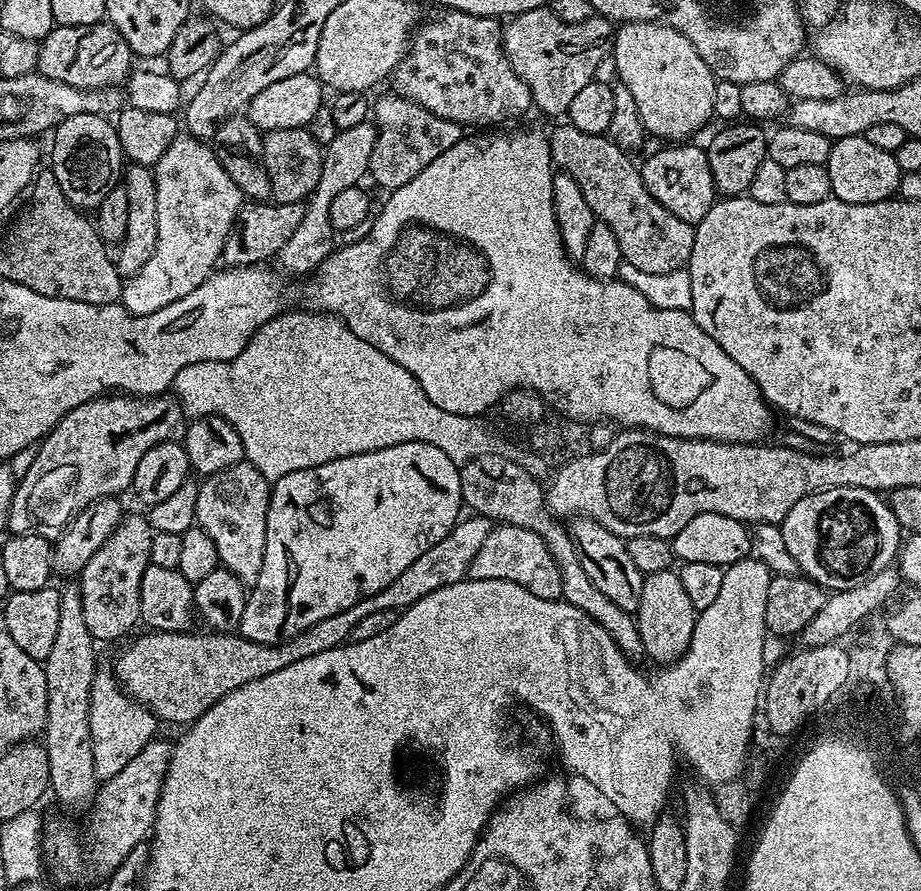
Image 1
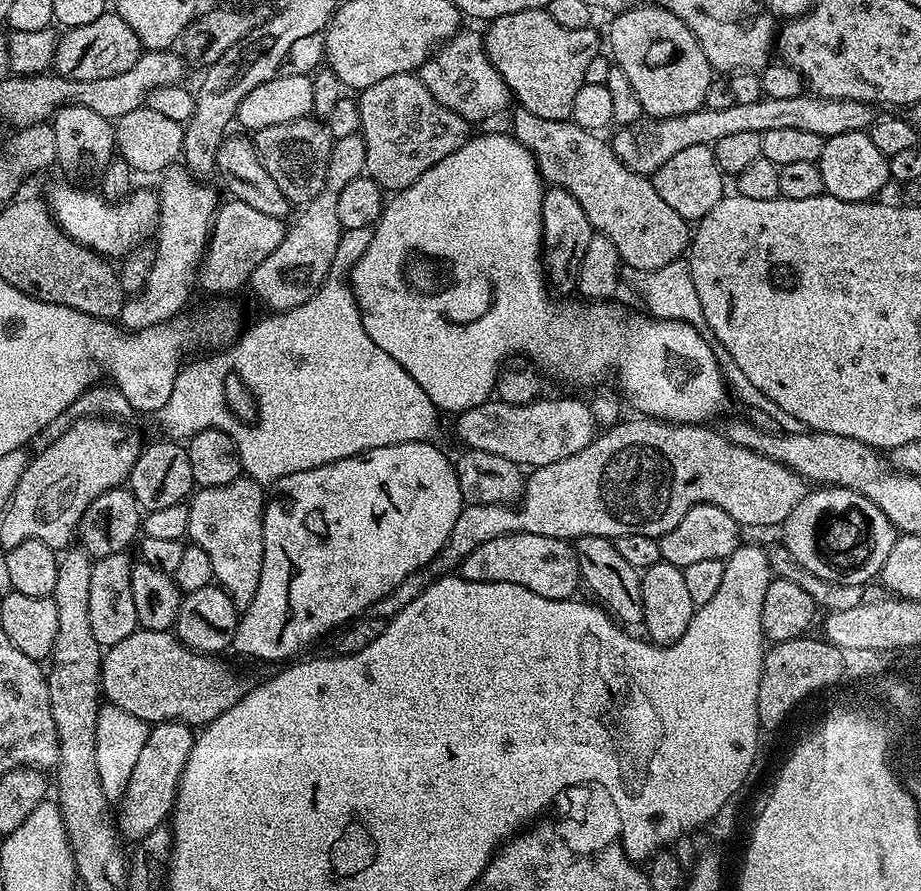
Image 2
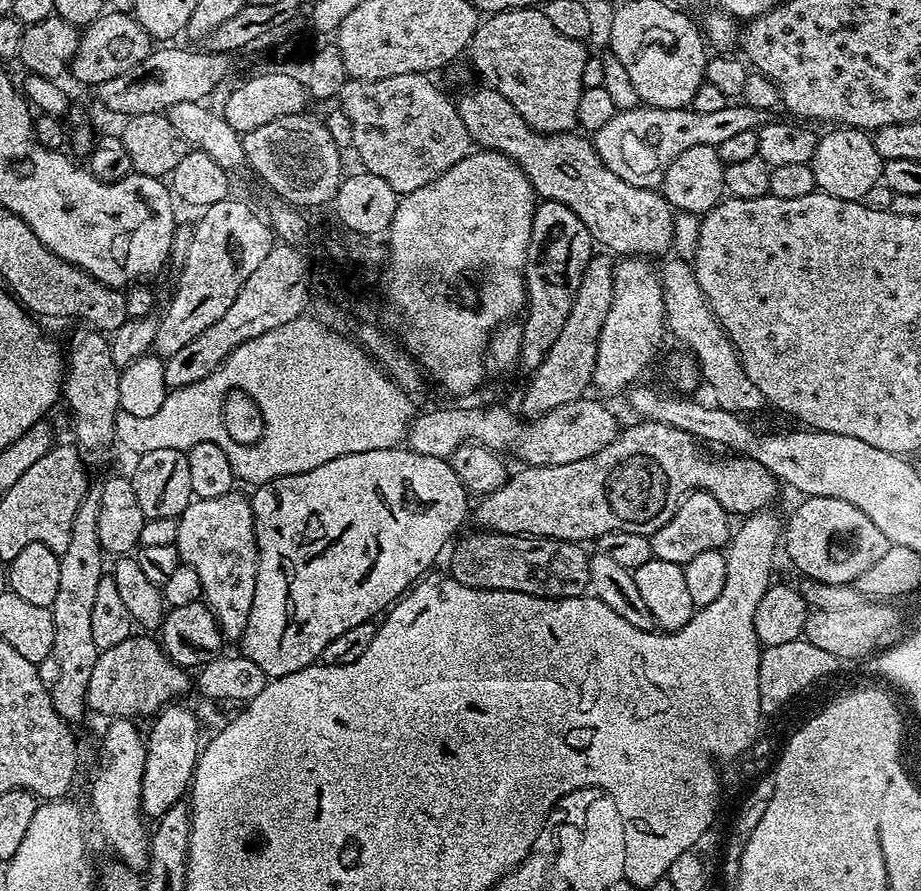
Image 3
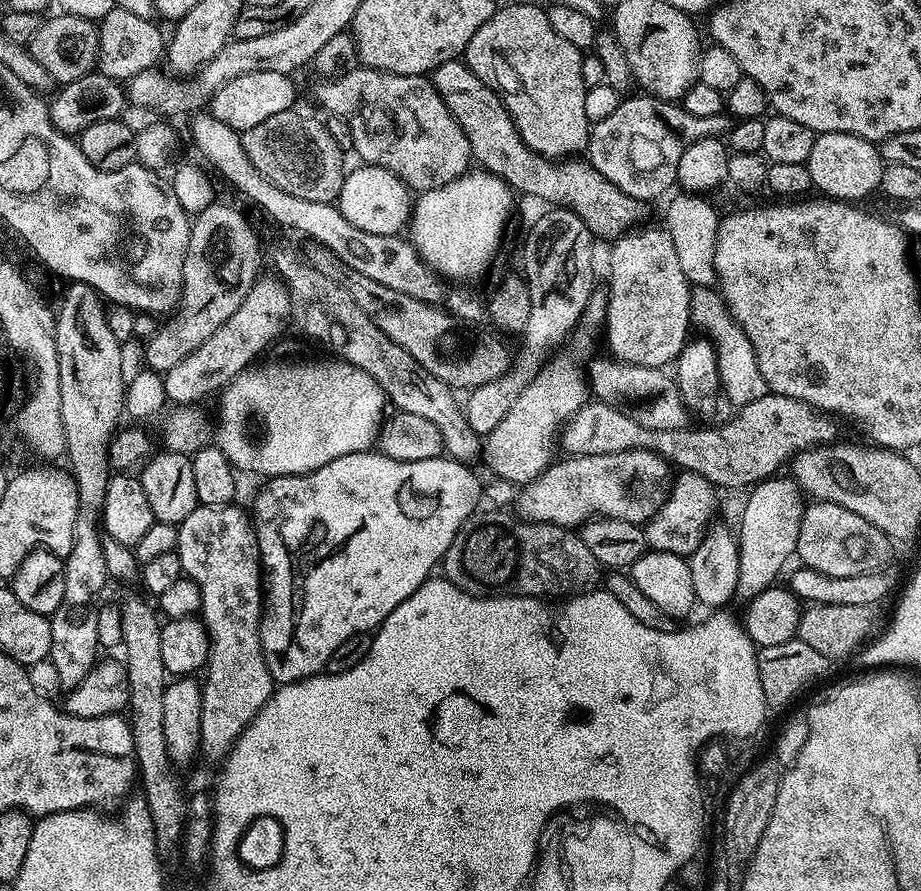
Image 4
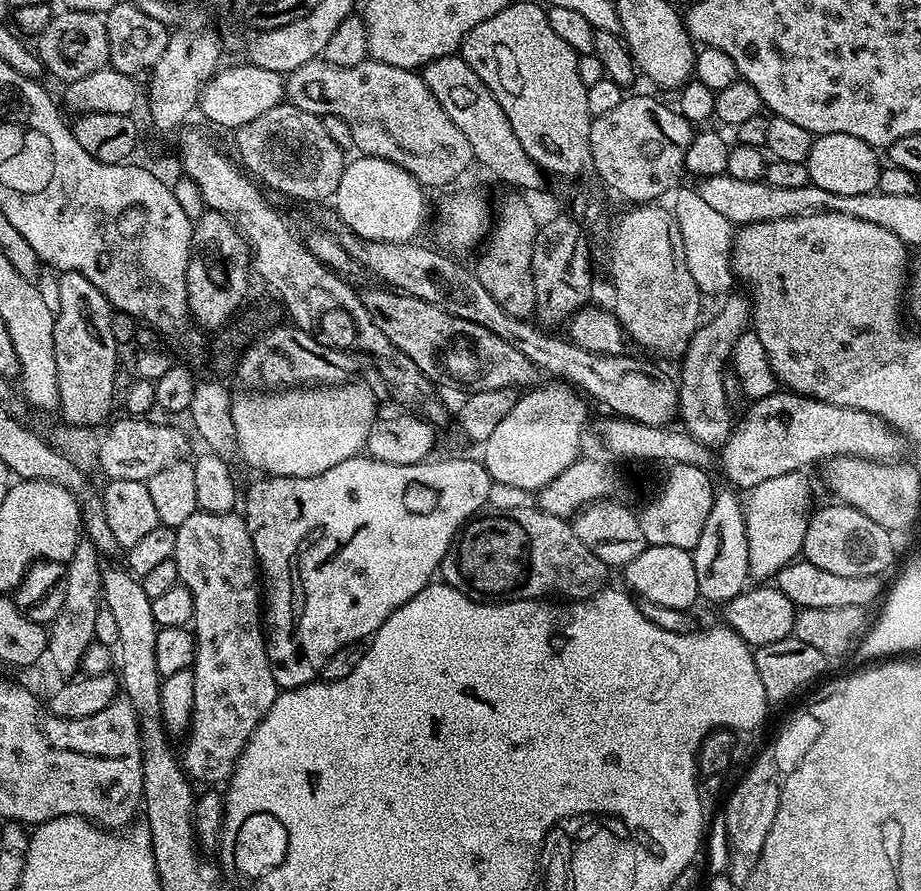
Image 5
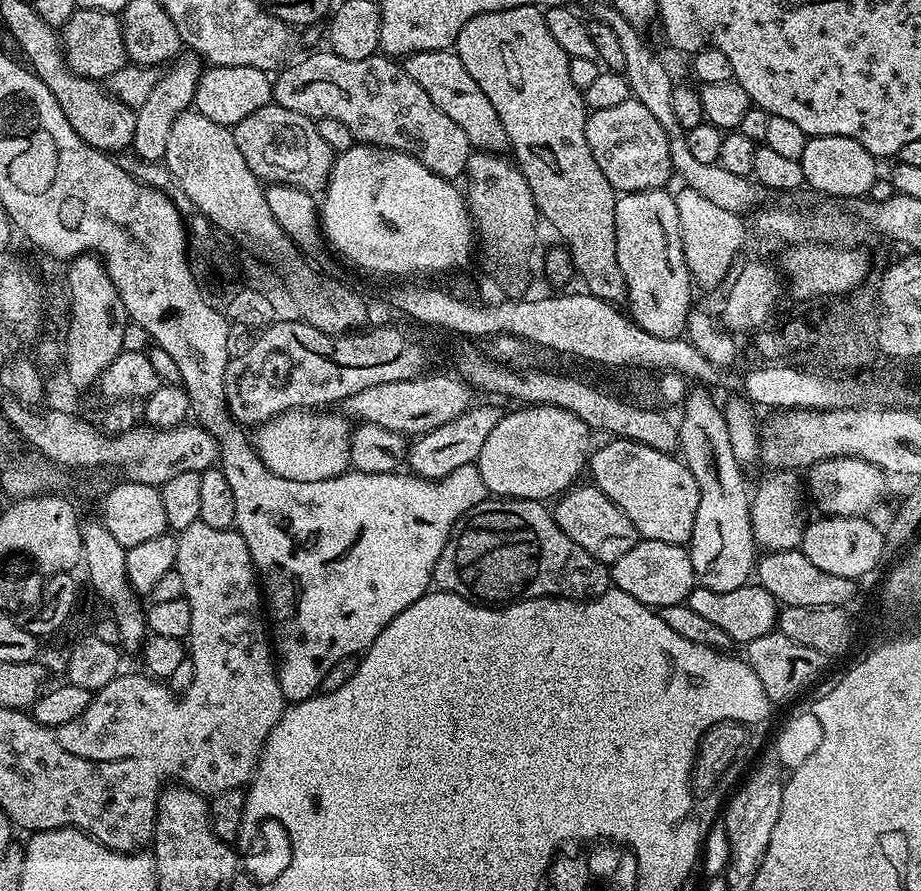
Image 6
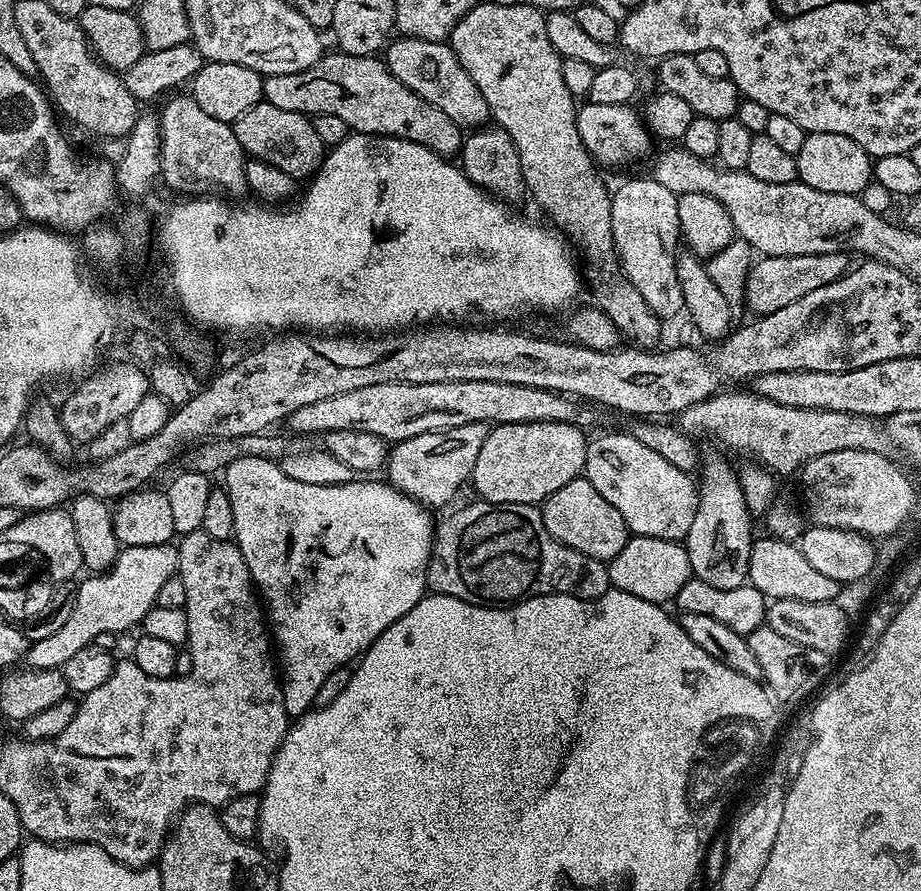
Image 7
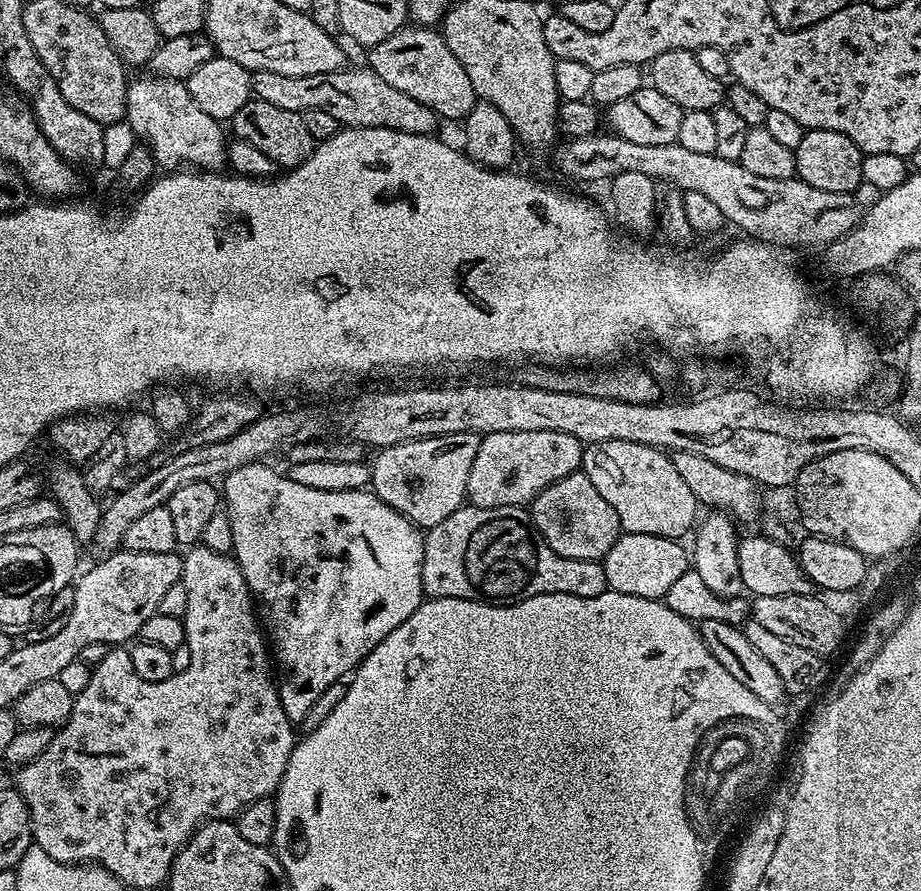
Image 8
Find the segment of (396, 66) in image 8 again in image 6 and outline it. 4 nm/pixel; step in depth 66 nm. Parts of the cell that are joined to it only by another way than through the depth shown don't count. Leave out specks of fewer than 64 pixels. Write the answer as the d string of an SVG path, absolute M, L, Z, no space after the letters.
M443 48L412 52L409 56L403 57L402 63L406 74L410 74L410 78L414 78L414 82L418 82L422 90L426 90L426 94L430 94L434 106L438 106L442 114L449 116L465 132L473 149L500 154L508 148L506 130L502 130L498 110L490 106L490 98L486 98L478 82L470 78L470 70L462 66L462 58L458 58L455 51Z

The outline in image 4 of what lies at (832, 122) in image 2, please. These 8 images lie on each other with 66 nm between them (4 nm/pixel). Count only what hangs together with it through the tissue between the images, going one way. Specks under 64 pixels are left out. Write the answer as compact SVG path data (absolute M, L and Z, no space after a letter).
M639 94L621 99L618 110L591 125L588 134L586 159L618 190L645 202L653 202L668 187L676 184L678 158L694 142L711 136L723 137L732 127L731 115L721 114L714 118L698 118L679 103L660 100L657 96Z

